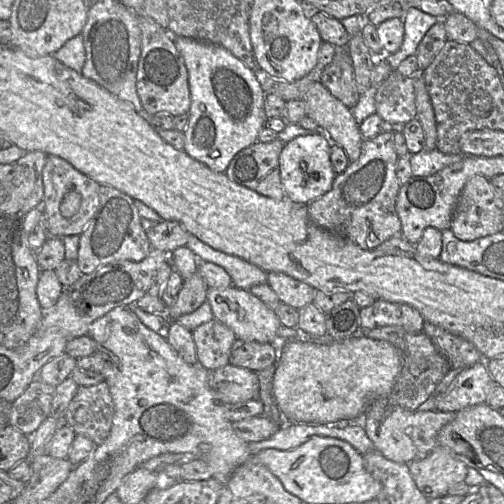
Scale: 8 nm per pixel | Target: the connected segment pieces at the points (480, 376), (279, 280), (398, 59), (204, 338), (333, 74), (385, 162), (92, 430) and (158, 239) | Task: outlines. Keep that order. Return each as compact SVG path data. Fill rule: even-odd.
M481 360L458 374L448 390L437 398L435 409L441 412L458 412L486 403L494 384L496 383L488 372L486 360Z
M267 272L267 276L267 283L277 294L280 302L296 310L313 303L316 289L309 284L280 272Z
M405 5L404 39L400 49L385 58L393 71L399 64L411 55L415 55L419 43L427 31L438 22L437 17L425 13L418 8Z
M214 318L198 326L192 334L198 364L209 371L230 364L230 351L237 337L229 327Z
M338 48L333 60L322 68L321 83L348 108L357 105L361 94L357 89L352 59L346 48Z
M393 131L380 132L373 138L364 139L359 158L350 162L344 172L336 174L331 190L307 204L311 222L364 250L375 249L390 238L402 235L396 211L401 186L396 175L398 158Z
M105 381L92 386L79 386L63 417L77 435L90 438L96 446L109 436L115 405Z
M177 221L157 222L146 231L151 249L172 253L175 249L186 246L189 236Z

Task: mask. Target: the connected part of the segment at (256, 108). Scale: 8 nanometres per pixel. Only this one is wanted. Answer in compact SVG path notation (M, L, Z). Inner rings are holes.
M173 36L173 38L188 71L191 96L188 123L183 132L183 151L212 171L224 173L238 152L258 141L259 133L267 121L264 111L266 94L261 86L260 73L245 66L223 47L183 36Z

